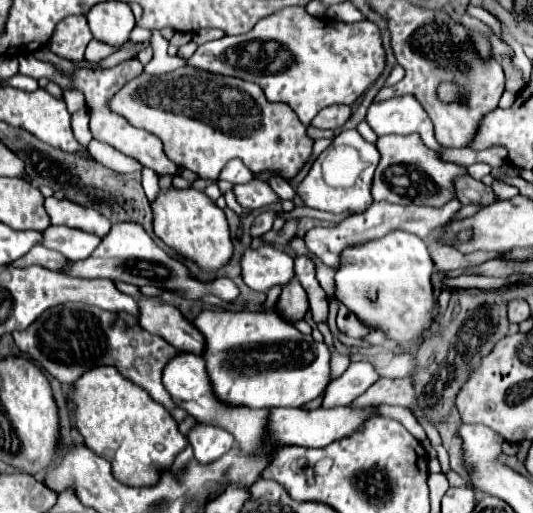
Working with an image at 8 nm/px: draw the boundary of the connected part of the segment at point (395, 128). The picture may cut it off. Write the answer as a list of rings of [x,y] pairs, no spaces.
[[[400,96],[382,102],[372,102],[366,114],[366,122],[378,136],[386,134],[412,134],[418,132],[422,142],[432,150],[446,150],[446,146],[438,146],[434,138],[434,124],[422,104],[414,96]]]

